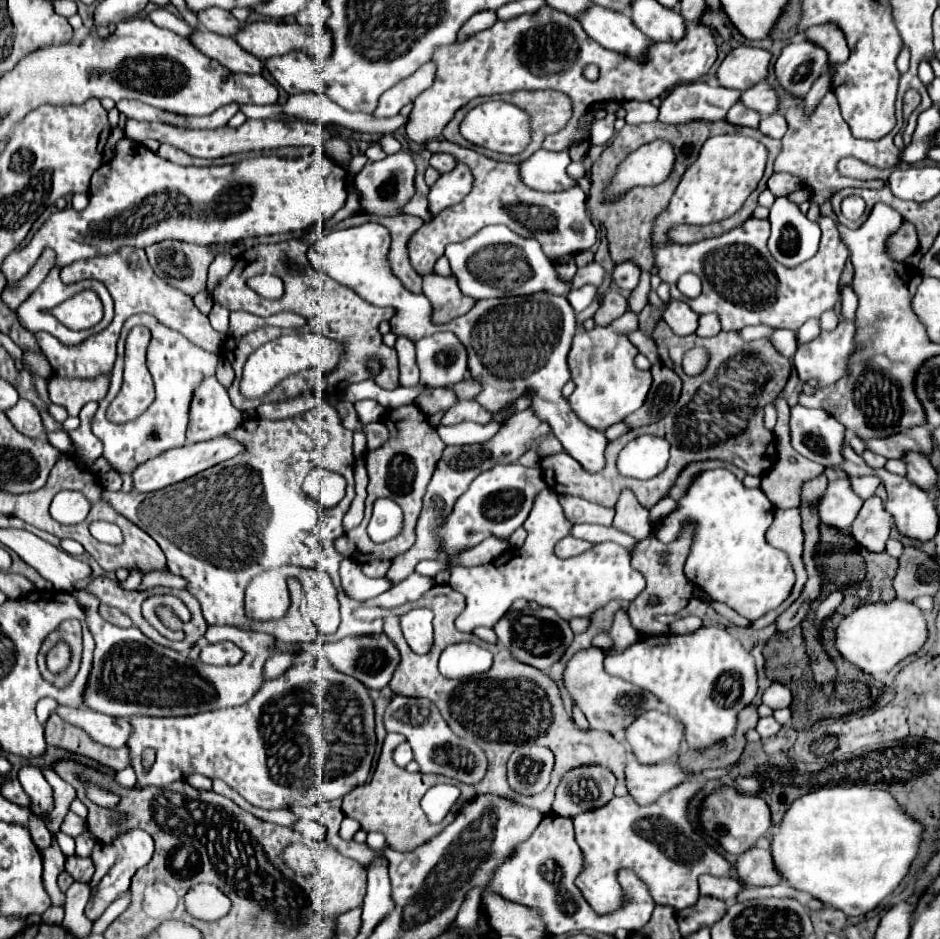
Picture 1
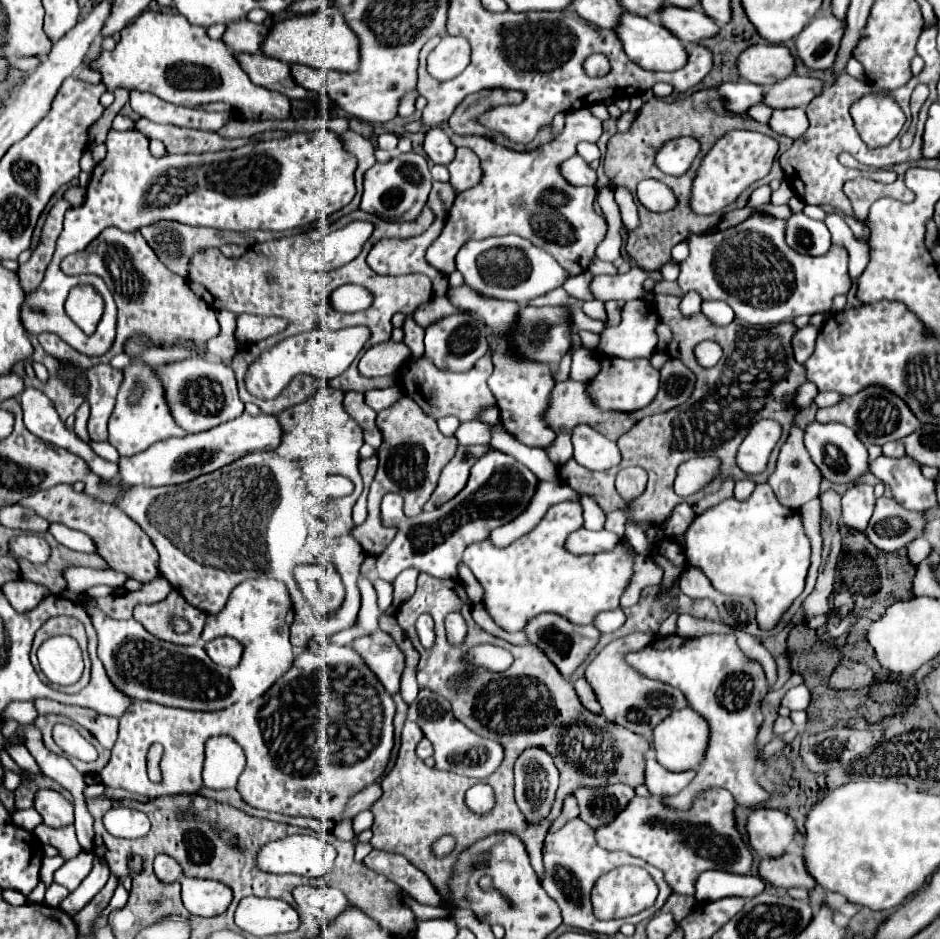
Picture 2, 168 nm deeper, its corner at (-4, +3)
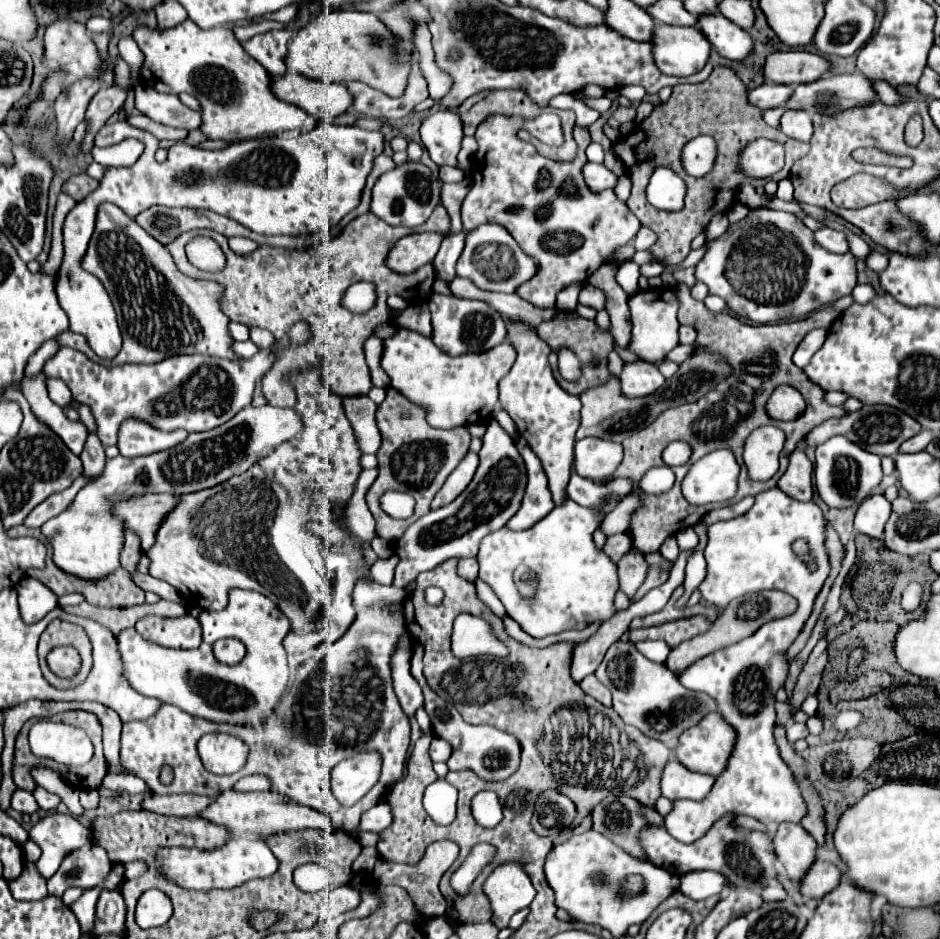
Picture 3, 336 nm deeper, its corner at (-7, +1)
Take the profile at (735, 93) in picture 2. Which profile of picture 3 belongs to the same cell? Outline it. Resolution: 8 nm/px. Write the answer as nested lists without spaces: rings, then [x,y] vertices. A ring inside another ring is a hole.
[[[762,84],[754,90],[750,90],[748,98],[750,104],[758,106],[760,110],[768,110],[768,108],[778,108],[784,106],[788,102],[788,96],[792,96],[792,86],[784,86],[784,84]]]

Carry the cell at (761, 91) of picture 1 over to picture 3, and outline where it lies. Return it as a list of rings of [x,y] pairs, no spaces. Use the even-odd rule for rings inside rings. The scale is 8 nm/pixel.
[[[852,72],[852,74],[830,74],[824,76],[816,82],[810,84],[800,84],[796,86],[792,98],[786,102],[786,108],[796,108],[796,110],[808,110],[808,112],[818,112],[824,116],[830,114],[838,114],[844,110],[850,110],[852,106],[868,106],[868,102],[876,100],[876,90],[872,88],[872,82],[868,82],[866,76],[862,76],[860,72]]]

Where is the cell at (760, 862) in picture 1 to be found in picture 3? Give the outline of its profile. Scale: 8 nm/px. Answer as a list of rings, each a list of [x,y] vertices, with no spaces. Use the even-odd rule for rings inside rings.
[[[816,860],[814,866],[808,870],[808,874],[802,880],[802,896],[822,900],[830,890],[834,890],[840,884],[840,868],[828,860]]]

